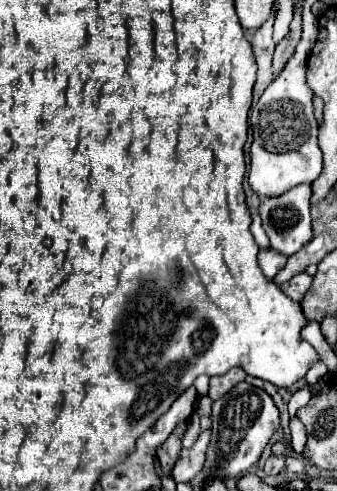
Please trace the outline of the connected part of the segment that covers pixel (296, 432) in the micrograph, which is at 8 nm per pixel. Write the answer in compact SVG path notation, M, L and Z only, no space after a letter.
M291 418L291 438L293 438L293 450L301 454L307 444L307 432L297 418Z

